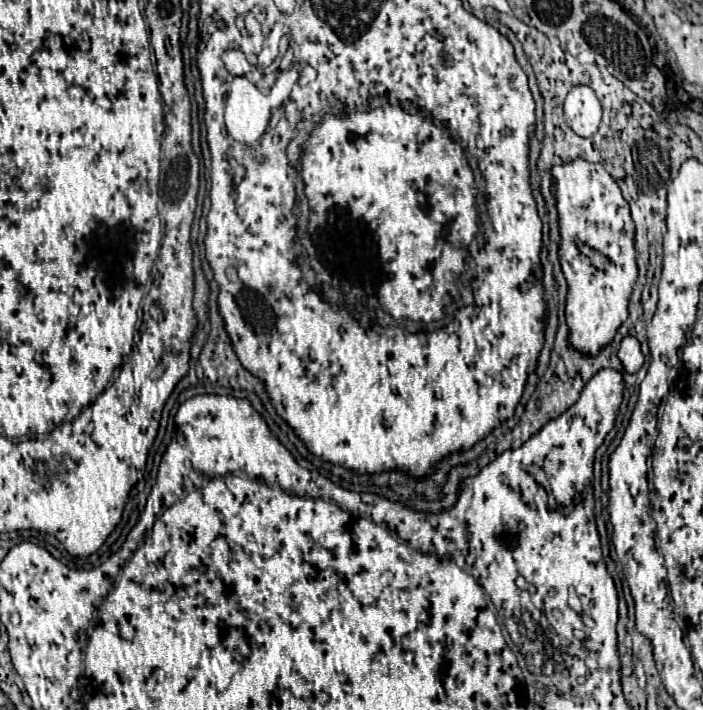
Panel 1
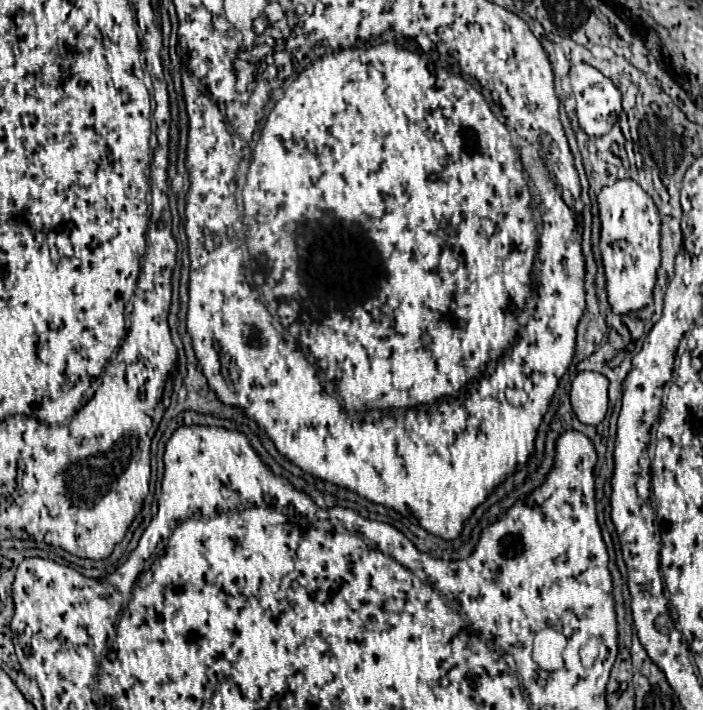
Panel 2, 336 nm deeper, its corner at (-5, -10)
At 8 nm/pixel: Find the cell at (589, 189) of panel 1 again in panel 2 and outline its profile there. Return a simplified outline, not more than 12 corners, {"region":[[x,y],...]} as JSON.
{"region":[[638,182],[602,188],[616,314],[652,302],[660,214]]}

